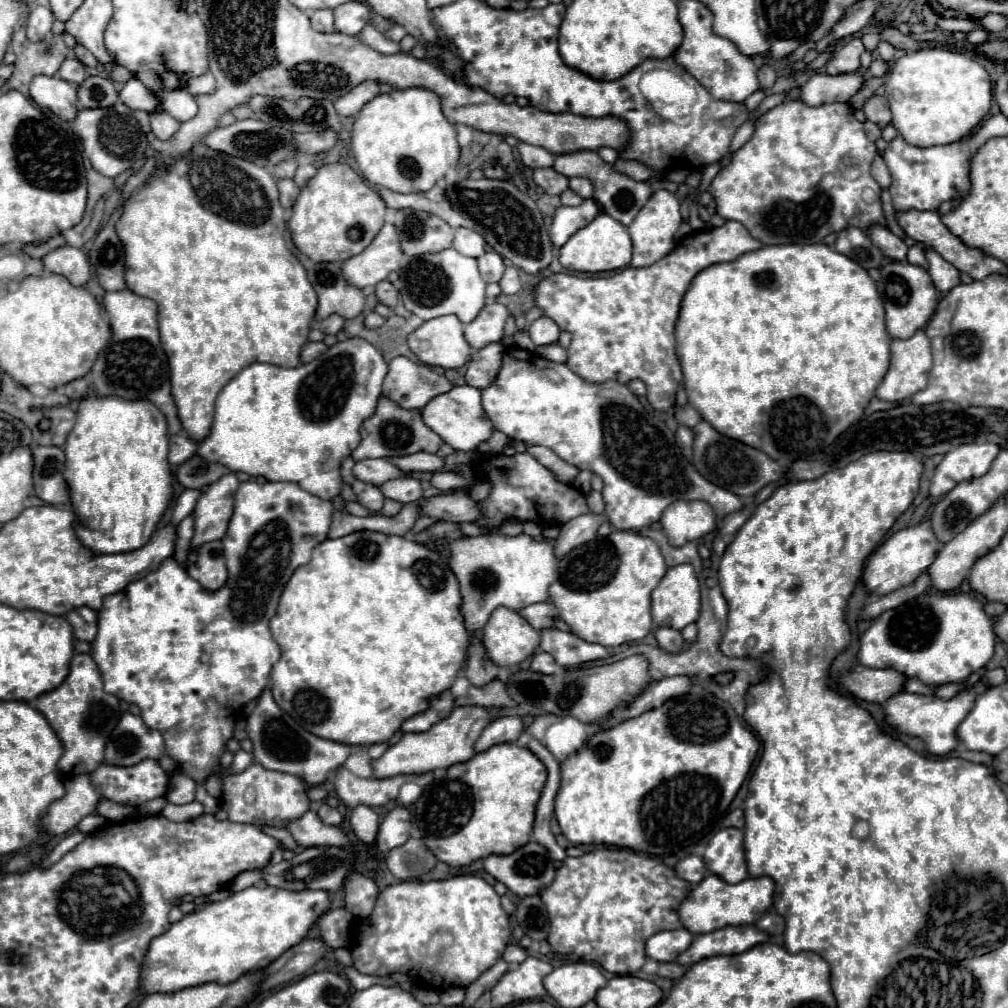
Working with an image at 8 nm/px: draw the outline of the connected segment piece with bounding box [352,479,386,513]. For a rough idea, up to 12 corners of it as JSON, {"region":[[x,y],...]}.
{"region":[[354,481],[358,503],[380,513],[384,495],[380,487]]}

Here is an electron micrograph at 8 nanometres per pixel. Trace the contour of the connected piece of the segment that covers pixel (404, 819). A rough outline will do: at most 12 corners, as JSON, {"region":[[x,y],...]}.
{"region":[[392,809],[376,837],[386,855],[408,839],[410,811]]}

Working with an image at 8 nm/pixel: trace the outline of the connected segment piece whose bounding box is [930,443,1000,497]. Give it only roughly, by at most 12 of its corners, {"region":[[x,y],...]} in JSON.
{"region":[[966,443],[944,455],[930,483],[942,497],[982,477],[1000,447]]}

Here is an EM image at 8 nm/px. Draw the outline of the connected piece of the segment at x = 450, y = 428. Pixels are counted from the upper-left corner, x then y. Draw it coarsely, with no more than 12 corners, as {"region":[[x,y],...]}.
{"region":[[480,389],[432,399],[422,419],[456,451],[474,451],[494,433]]}

